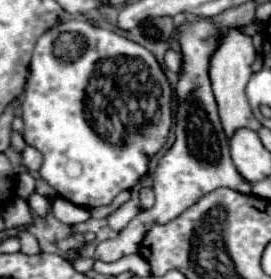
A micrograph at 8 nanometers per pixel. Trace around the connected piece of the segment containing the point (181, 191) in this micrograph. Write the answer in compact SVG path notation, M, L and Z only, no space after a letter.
M211 18L183 22L177 28L177 40L181 46L181 70L179 70L179 80L175 86L175 92L177 92L175 142L165 152L165 156L157 162L155 172L153 172L153 190L157 198L155 206L145 212L139 212L129 222L129 226L119 232L117 238L97 244L97 250L93 254L95 260L115 262L123 256L135 254L151 222L165 224L177 218L185 208L189 208L201 196L205 196L207 192L213 192L215 188L227 186L237 192L251 194L251 184L241 178L241 174L231 162L229 142L223 132L223 126L217 114L217 102L209 84L209 60L213 52L217 50L217 44L221 42L221 34L223 34L223 28L219 28Z

